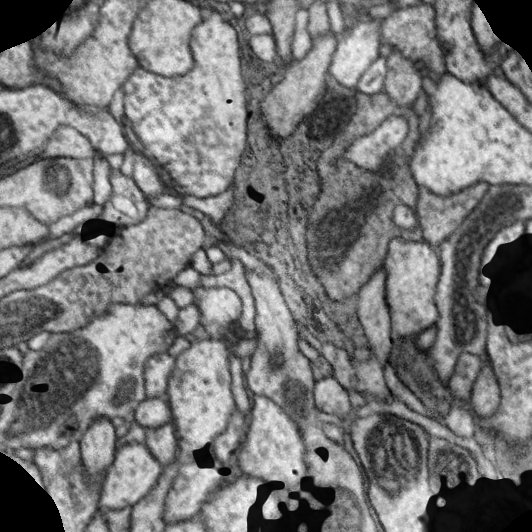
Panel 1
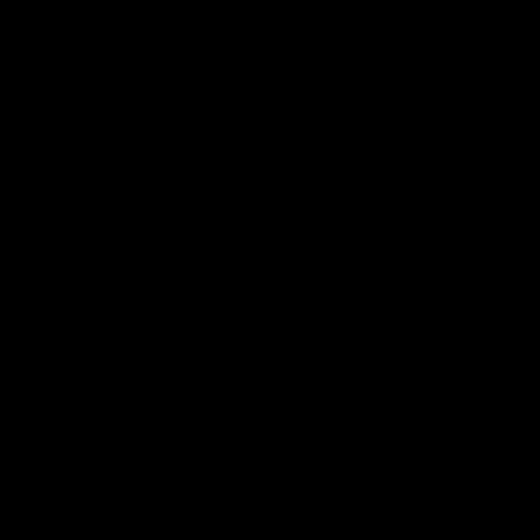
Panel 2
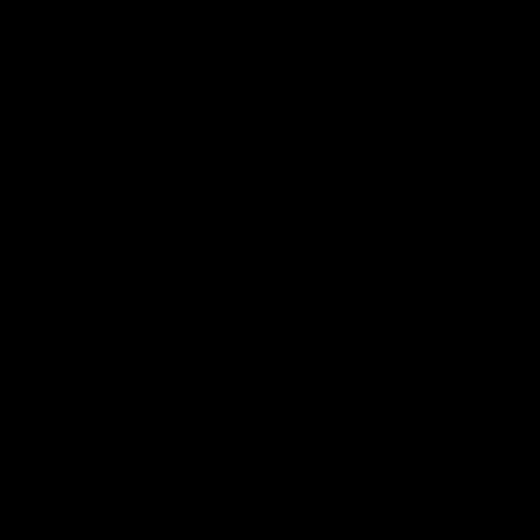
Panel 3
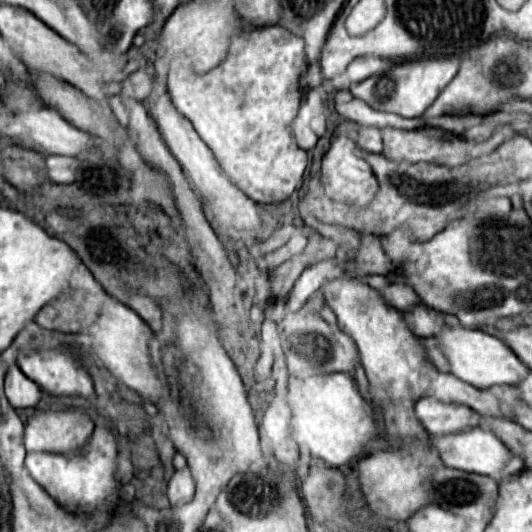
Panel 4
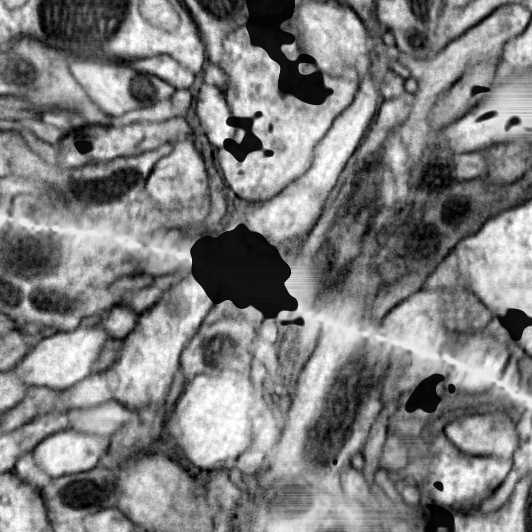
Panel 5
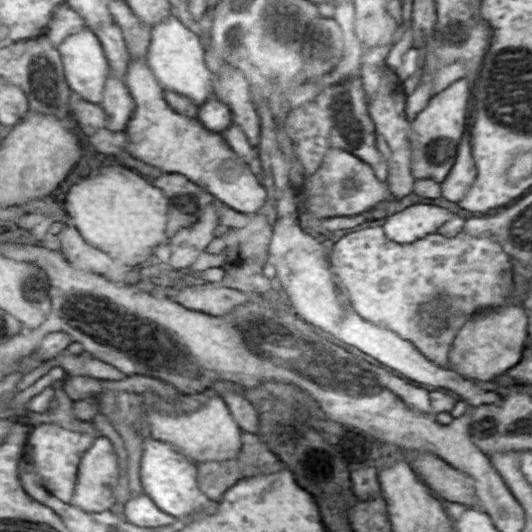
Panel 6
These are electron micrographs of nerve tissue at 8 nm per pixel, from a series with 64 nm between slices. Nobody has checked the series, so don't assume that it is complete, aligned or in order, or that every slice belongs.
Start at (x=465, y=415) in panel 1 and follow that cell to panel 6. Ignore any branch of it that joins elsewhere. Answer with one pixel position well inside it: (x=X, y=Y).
(x=56, y=342)

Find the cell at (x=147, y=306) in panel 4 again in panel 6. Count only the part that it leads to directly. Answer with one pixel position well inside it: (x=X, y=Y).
(x=244, y=415)

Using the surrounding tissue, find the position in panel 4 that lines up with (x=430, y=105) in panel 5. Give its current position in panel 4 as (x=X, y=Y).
(x=95, y=107)

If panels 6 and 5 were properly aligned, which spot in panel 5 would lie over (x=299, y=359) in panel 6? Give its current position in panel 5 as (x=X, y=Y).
(x=353, y=231)

